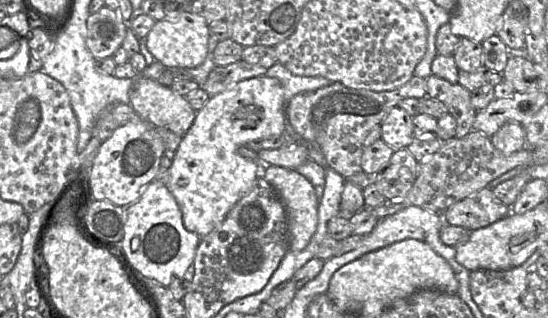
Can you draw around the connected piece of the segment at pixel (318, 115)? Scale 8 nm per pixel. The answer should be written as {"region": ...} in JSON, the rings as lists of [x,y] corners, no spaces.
{"region":[[[414,75],[404,85],[382,92],[348,88],[339,82],[333,82],[316,91],[300,93],[291,98],[286,104],[286,121],[307,148],[319,146],[326,169],[332,169],[345,178],[362,172],[363,143],[371,129],[380,124],[402,99],[420,99],[425,96],[426,78]]]}

